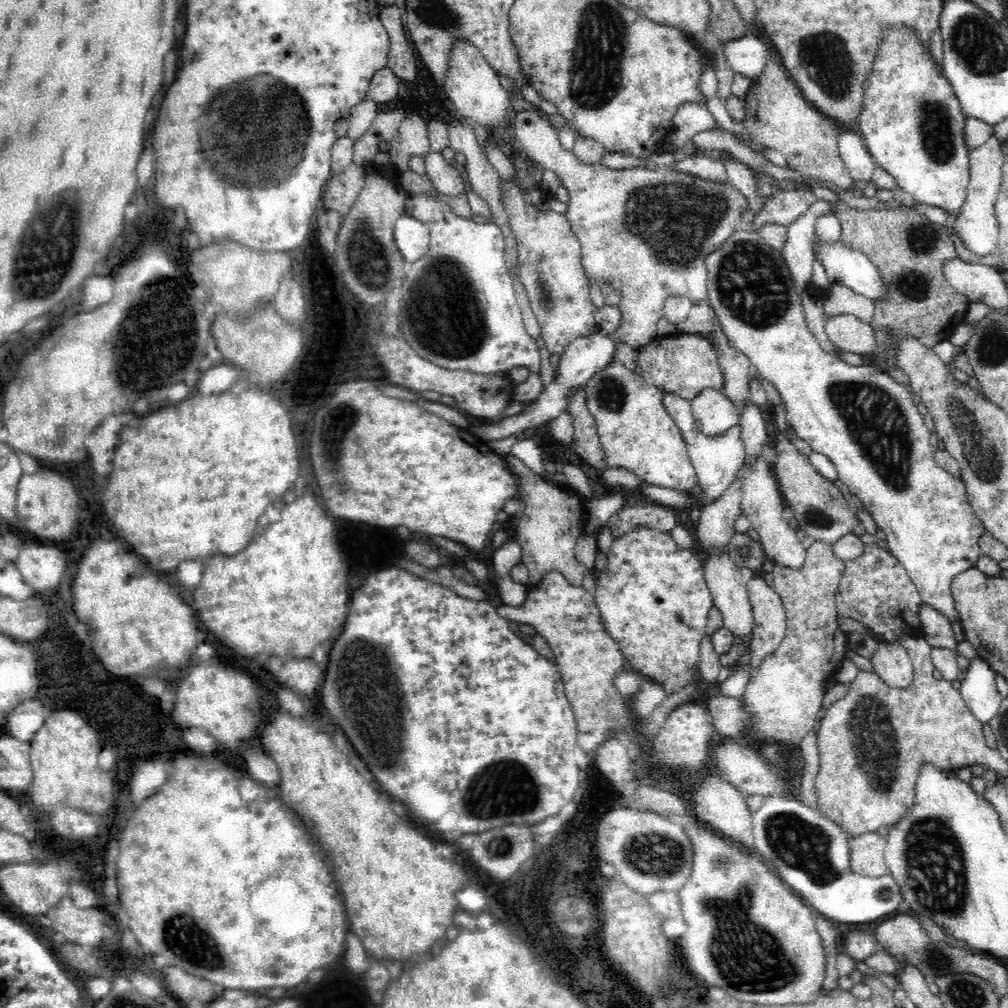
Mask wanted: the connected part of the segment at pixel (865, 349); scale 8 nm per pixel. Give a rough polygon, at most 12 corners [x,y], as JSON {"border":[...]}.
{"border":[[852,314],[824,316],[830,342],[844,352],[868,356],[876,350],[872,324]]}

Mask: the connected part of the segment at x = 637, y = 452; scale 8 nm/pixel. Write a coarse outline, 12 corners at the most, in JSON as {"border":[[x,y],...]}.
{"border":[[614,360],[586,384],[606,468],[698,486],[664,392]]}

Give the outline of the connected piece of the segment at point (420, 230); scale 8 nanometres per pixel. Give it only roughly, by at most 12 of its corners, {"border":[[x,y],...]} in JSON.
{"border":[[404,214],[394,240],[406,264],[430,248],[428,224]]}

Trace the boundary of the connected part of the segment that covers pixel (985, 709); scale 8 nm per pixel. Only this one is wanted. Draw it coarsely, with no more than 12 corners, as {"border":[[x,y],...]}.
{"border":[[968,662],[960,682],[968,710],[990,724],[1004,696],[990,662]]}

